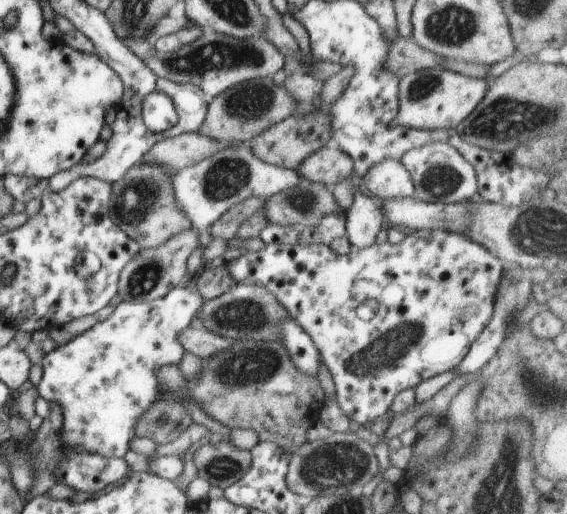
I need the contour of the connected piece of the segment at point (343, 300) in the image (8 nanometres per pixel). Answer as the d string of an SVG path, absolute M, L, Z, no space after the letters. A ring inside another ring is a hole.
M422 229L407 232L407 236L398 245L386 242L382 245L374 244L366 249L352 248L350 253L340 255L335 253L328 245L320 243L303 242L302 244L274 243L266 244L260 251L238 253L235 258L226 259L225 267L230 277L236 282L247 282L262 285L282 305L287 313L298 321L298 325L308 331L312 341L316 343L322 360L332 375L336 386L337 403L342 412L354 427L372 425L378 417L389 416L394 397L409 388L416 388L418 384L431 377L446 373L456 368L472 348L476 337L483 333L486 325L494 313L494 298L497 293L504 263L491 255L484 246L472 241L462 233L450 233L444 229Z

